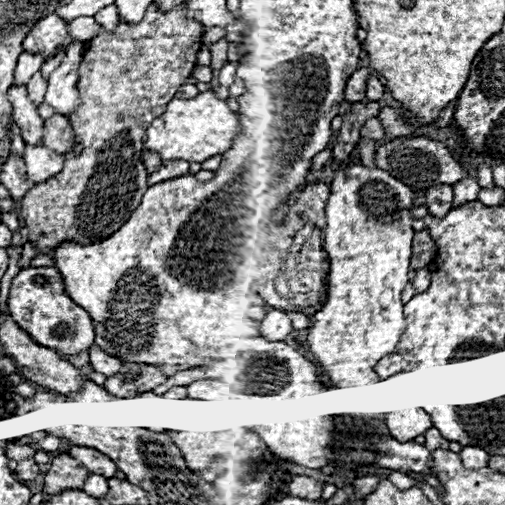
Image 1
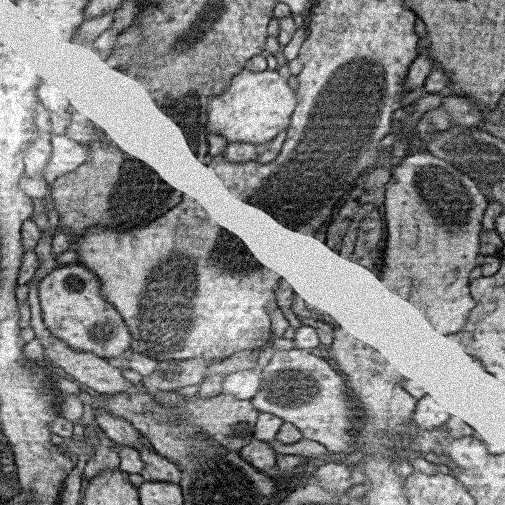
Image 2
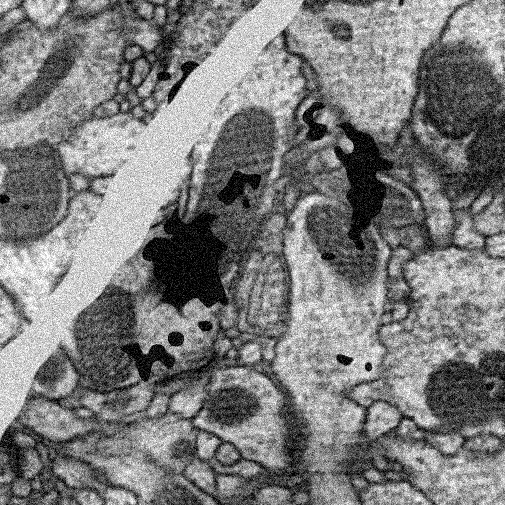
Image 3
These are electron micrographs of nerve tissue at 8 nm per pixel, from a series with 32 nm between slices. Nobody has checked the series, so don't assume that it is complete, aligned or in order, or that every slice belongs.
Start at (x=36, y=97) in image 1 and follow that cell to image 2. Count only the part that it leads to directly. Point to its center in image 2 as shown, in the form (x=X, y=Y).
(x=105, y=43)

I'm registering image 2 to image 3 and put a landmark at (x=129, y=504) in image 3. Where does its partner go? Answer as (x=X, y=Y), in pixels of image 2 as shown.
(x=172, y=476)

